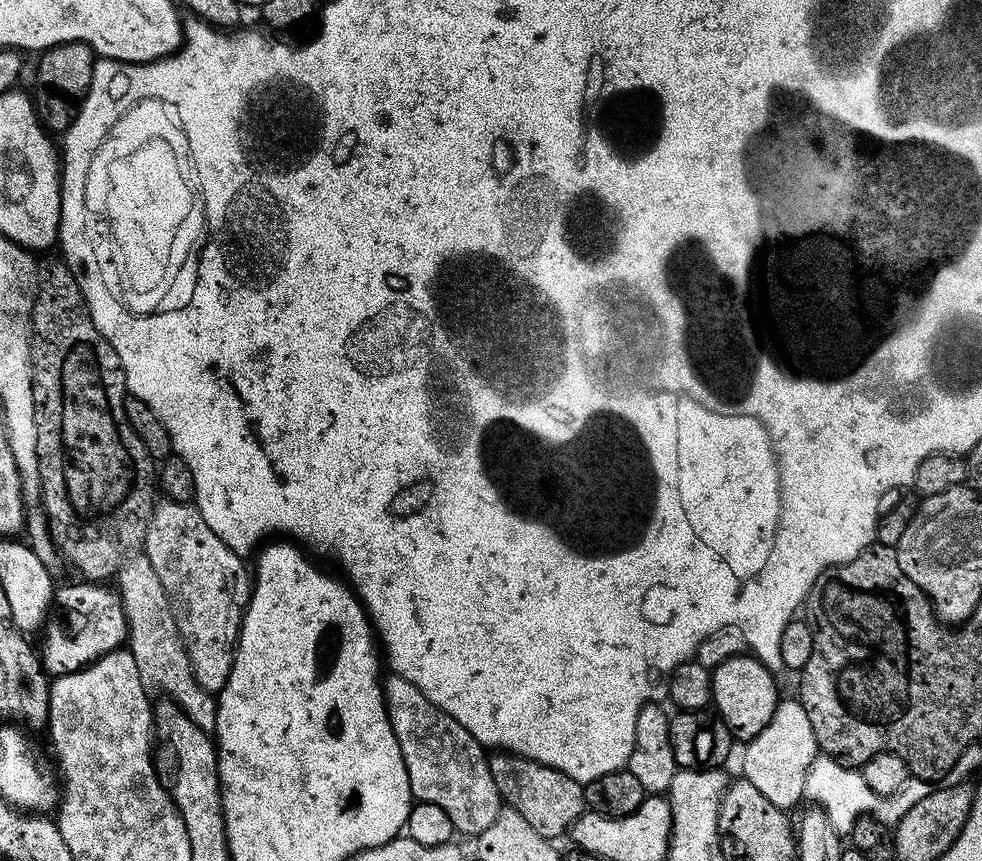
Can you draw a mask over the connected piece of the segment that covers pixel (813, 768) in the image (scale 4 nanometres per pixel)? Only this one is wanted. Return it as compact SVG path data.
M827 754L817 755L816 761L810 766L804 795L813 805L822 808L829 816L829 822L833 824L833 829L839 834L851 833L854 822L861 816L872 816L878 822L894 826L914 806L914 802L926 798L930 791L930 784L927 780L917 780L909 778L906 786L901 792L894 796L879 796L866 786L863 775L855 767L841 764L839 760Z

